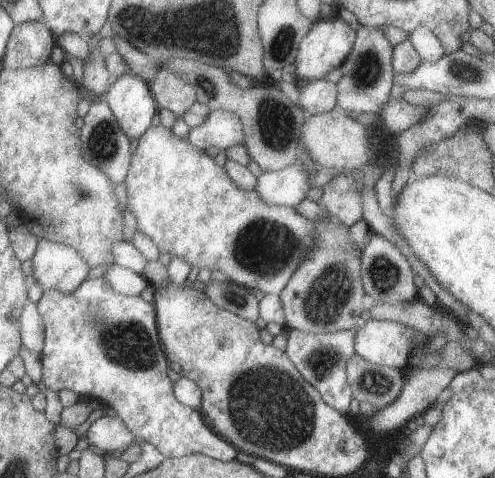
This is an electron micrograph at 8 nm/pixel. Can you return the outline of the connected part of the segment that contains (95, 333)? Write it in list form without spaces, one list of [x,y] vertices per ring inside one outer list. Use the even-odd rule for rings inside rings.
[[[100,276],[99,278],[84,280],[72,294],[60,292],[59,290],[45,290],[42,298],[37,302],[37,305],[40,316],[44,321],[45,334],[45,343],[40,353],[43,364],[42,389],[47,387],[47,390],[52,390],[57,393],[62,389],[72,390],[72,392],[76,392],[81,398],[90,400],[91,403],[101,401],[107,404],[110,408],[114,408],[114,410],[118,412],[118,417],[124,421],[124,424],[128,426],[128,430],[134,434],[135,438],[142,438],[146,442],[153,444],[165,457],[184,457],[190,456],[191,454],[205,454],[210,458],[224,462],[238,458],[239,449],[212,429],[200,410],[197,411],[182,404],[176,396],[174,396],[172,381],[168,377],[170,362],[166,358],[166,353],[161,344],[154,304],[146,302],[141,296],[124,296],[123,294],[118,294],[116,290],[112,290],[112,286],[108,284],[108,280]]]

